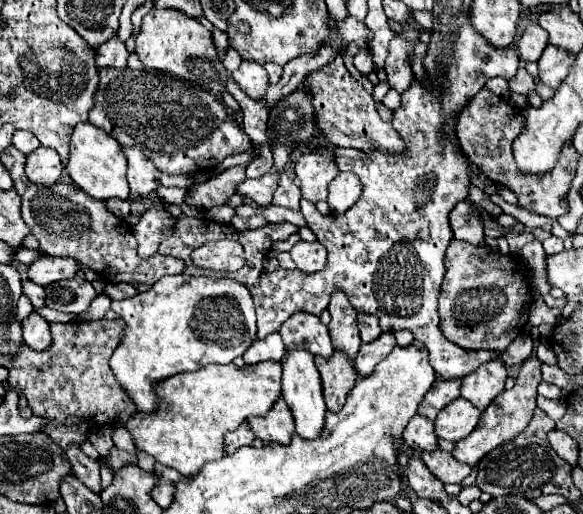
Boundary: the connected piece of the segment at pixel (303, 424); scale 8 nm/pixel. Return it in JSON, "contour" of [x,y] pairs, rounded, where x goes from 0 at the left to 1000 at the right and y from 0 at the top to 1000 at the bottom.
{"contour":[[[491,681],[491,696],[484,700],[484,774],[497,790],[508,821],[508,844],[518,852],[542,852],[552,840],[556,829],[556,774],[552,774],[552,751],[549,751],[549,728],[539,712],[535,689],[525,681]]]}

